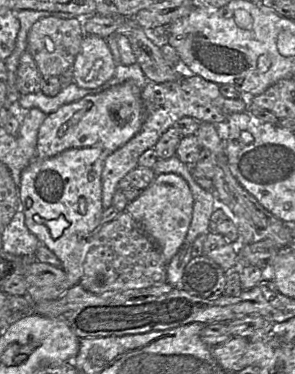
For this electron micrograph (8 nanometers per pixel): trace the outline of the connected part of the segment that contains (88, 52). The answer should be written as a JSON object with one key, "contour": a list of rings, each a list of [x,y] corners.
{"contour":[[[86,35],[72,66],[74,83],[85,89],[100,87],[114,76],[116,67],[106,40]]]}

